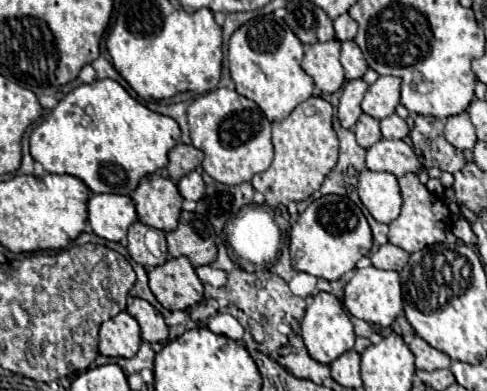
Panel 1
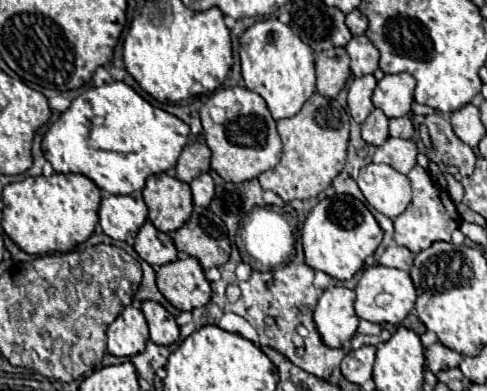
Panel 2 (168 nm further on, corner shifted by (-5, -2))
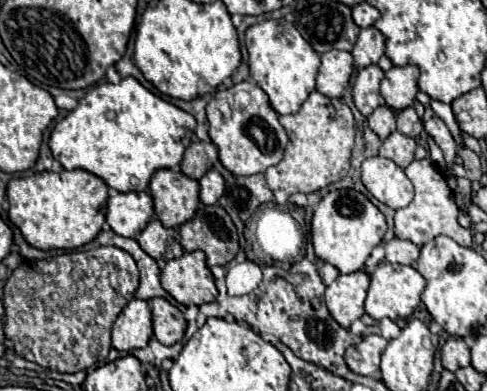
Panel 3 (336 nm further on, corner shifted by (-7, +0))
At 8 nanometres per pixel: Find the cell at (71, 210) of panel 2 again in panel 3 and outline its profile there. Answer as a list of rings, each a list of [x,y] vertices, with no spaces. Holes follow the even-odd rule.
[[[43,171],[31,177],[11,179],[7,183],[9,221],[19,227],[25,241],[35,249],[77,249],[95,239],[105,223],[105,203],[109,187],[97,175],[75,171]]]

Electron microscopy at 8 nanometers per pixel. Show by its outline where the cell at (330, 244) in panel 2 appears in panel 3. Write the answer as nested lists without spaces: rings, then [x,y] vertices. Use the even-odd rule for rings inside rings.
[[[353,189],[329,191],[317,205],[311,219],[311,241],[315,255],[337,267],[341,273],[355,273],[363,267],[365,259],[371,255],[373,247],[383,241],[387,223],[383,213],[363,195]]]

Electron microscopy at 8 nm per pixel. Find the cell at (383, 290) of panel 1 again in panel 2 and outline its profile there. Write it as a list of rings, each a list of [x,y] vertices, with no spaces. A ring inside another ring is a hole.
[[[373,265],[369,269],[365,269],[359,285],[357,285],[357,301],[355,301],[355,311],[361,319],[371,321],[371,323],[391,323],[397,325],[401,323],[411,309],[415,307],[417,301],[417,289],[409,277],[407,271],[401,269],[391,269],[391,267],[383,267],[383,265]],[[383,293],[389,293],[391,299],[389,303],[381,303]]]

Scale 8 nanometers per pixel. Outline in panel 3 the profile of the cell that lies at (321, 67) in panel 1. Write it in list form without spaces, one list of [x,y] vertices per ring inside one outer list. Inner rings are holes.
[[[331,49],[321,55],[317,91],[327,97],[341,97],[353,73],[353,57],[347,51]]]

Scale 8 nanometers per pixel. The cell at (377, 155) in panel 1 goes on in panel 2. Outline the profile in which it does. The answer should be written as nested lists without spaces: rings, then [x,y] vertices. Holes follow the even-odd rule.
[[[389,137],[383,145],[377,147],[373,163],[385,163],[397,169],[399,173],[409,173],[409,169],[413,169],[413,165],[417,163],[415,157],[417,157],[417,145],[413,141]]]

